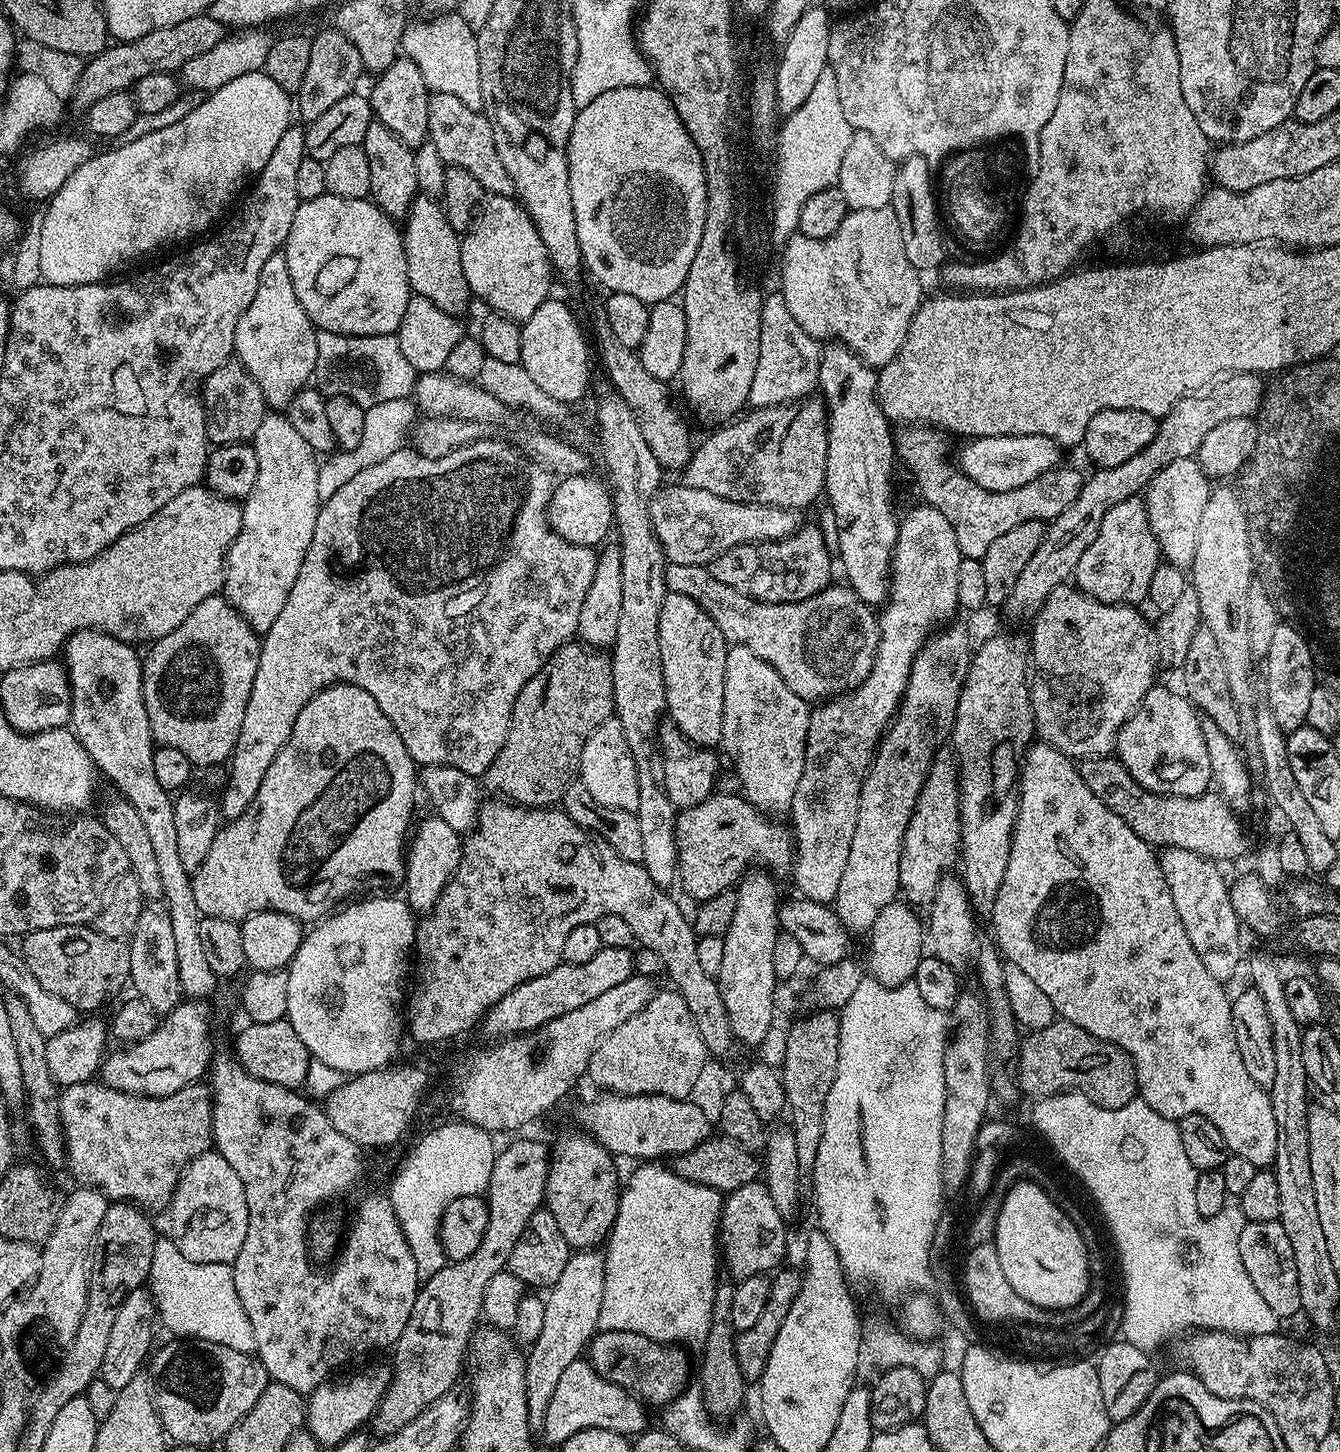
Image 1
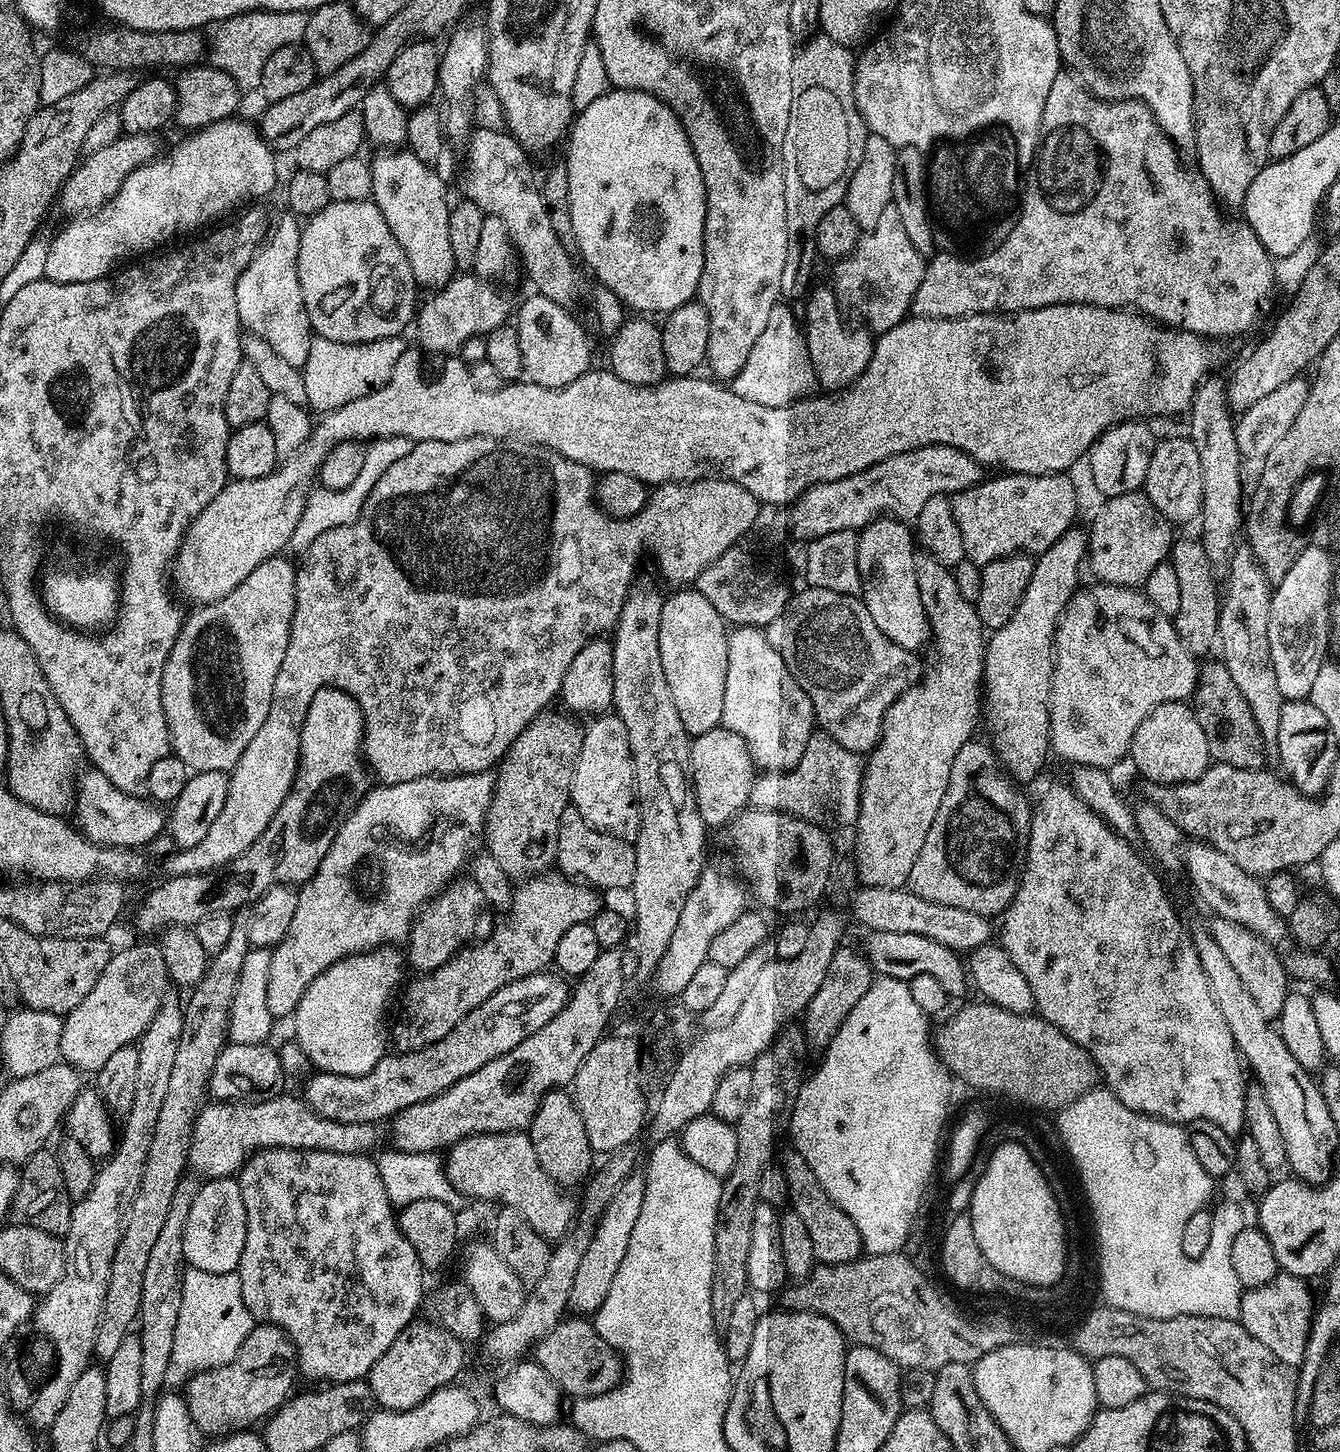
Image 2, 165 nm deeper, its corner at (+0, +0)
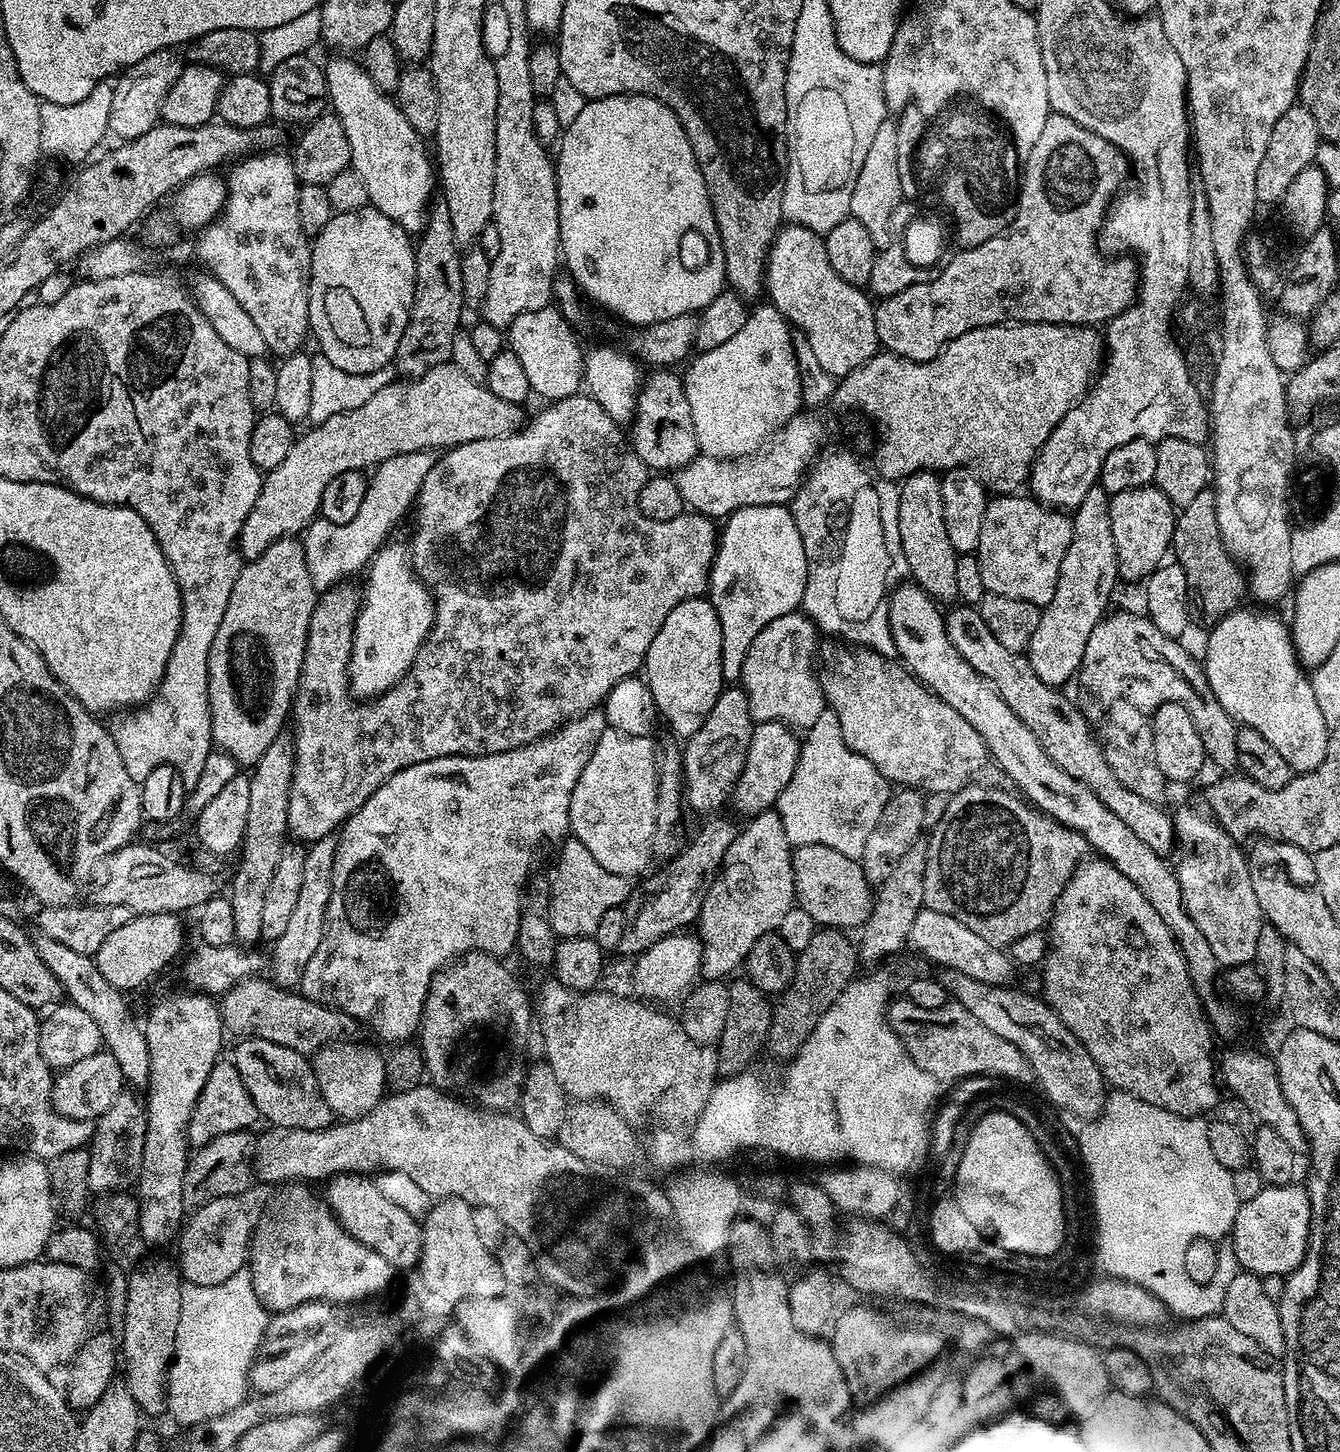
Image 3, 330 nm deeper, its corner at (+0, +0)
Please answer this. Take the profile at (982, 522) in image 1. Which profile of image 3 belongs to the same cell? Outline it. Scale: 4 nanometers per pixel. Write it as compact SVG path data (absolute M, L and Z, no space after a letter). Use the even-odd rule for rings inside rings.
M996 494L989 499L986 514L982 514L982 534L978 537L974 555L982 566L982 582L987 591L1043 606L1054 598L1054 590L1058 586L1062 558L1072 541L1072 516L1040 503L1031 495L1020 495Z

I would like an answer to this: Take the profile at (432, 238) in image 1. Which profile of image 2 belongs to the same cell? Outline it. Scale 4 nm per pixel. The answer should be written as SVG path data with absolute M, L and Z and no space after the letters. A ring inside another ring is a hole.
M384 150L381 156L371 157L374 190L372 203L382 210L386 226L398 238L398 246L410 262L417 285L421 289L439 290L453 279L456 267L450 250L450 199L444 180L433 165L424 164L407 150Z

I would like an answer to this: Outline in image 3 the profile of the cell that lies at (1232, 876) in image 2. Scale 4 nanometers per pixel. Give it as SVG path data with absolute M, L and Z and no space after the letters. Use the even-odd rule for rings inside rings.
M972 606L959 607L947 609L944 618L950 640L954 642L958 652L980 674L994 682L1002 698L1036 732L1049 756L1060 768L1083 781L1102 803L1110 806L1110 810L1114 810L1114 814L1118 814L1118 818L1126 822L1126 826L1130 826L1130 830L1134 830L1134 834L1138 834L1138 838L1142 838L1142 842L1146 842L1146 846L1150 846L1155 852L1168 854L1172 848L1172 839L1177 839L1178 836L1173 813L1167 812L1163 803L1142 798L1142 794L1136 794L1134 790L1118 782L1118 778L1110 770L1110 762L1106 762L1104 745L1094 728L1088 725L1087 718L1056 689L1059 687L1038 678L1027 655L1002 646L1002 642L994 638L990 626L986 626L984 615L979 610Z

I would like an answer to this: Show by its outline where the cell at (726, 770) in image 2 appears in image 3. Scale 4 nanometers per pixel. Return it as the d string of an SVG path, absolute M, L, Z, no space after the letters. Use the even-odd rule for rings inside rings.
M762 720L753 723L746 760L734 784L736 808L744 818L757 816L759 812L767 812L775 805L786 782L790 782L790 777L794 774L799 753L800 740L797 733L783 721Z

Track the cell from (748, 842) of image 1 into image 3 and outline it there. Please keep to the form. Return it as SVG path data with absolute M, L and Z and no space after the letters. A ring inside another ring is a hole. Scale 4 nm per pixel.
M798 844L792 854L792 865L799 907L804 908L817 925L859 930L871 918L874 888L868 883L859 860L851 860L834 846Z

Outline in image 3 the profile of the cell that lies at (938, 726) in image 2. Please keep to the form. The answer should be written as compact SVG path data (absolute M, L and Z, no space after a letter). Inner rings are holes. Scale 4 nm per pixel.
M925 470L922 472L915 472L909 476L905 476L902 483L899 485L900 501L898 502L898 532L901 535L902 550L905 551L906 562L909 563L910 576L915 583L919 584L921 588L927 590L928 595L937 602L945 602L944 600L955 601L958 597L958 581L954 577L958 574L958 562L956 561L957 552L954 546L950 546L950 538L946 534L946 518L942 518L942 490L940 489L940 476L935 471Z

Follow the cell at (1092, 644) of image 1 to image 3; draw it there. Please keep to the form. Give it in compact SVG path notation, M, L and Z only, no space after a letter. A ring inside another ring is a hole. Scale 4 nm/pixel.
M1109 611L1098 626L1090 630L1090 642L1086 642L1086 654L1082 654L1078 680L1084 683L1086 691L1093 692L1103 702L1127 698L1149 714L1171 700L1185 704L1200 728L1207 759L1224 768L1220 770L1235 769L1240 759L1236 749L1237 721L1211 692L1205 665L1199 659L1196 661L1180 643L1177 637L1158 630L1143 611Z

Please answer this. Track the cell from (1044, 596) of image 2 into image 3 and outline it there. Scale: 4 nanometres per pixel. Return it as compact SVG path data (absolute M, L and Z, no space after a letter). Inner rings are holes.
M1094 486L1090 490L1086 490L1086 494L1080 497L1080 505L1074 509L1074 515L1072 516L1072 541L1066 550L1066 554L1062 558L1062 566L1060 567L1060 573L1058 574L1058 586L1054 590L1054 598L1049 604L1043 605L1040 617L1038 618L1038 626L1034 629L1034 638L1030 638L1030 642L1026 649L1026 655L1029 662L1032 663L1034 674L1038 674L1038 678L1042 678L1043 680L1047 680L1049 682L1060 682L1056 680L1068 680L1071 676L1073 679L1073 677L1079 673L1080 663L1082 662L1082 654L1086 654L1086 642L1090 642L1090 630L1094 630L1094 626L1098 626L1098 622L1104 619L1106 609L1109 607L1109 605L1107 606L1108 599L1111 598L1112 591L1115 590L1116 584L1118 585L1116 551L1114 550L1114 534L1110 530L1109 499L1109 493L1105 492L1104 489L1099 486Z

